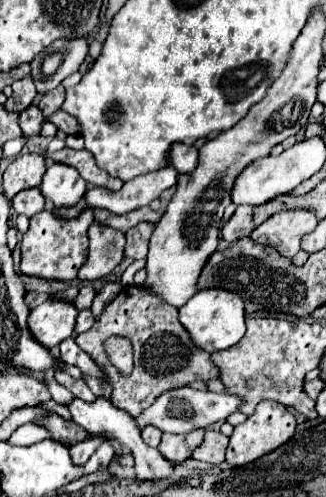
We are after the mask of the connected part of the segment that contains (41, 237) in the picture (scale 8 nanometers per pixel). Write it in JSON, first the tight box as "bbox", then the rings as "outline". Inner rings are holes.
{"bbox":[21,209,93,279],"outline":[[[43,209],[41,213],[37,213],[37,217],[31,217],[29,229],[23,233],[21,239],[21,273],[43,279],[75,279],[81,265],[85,265],[87,245],[89,245],[87,229],[91,223],[93,223],[93,209],[83,209],[75,219],[61,219],[57,217],[55,209]]]}

